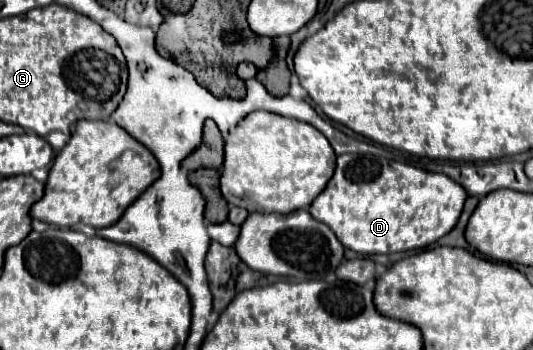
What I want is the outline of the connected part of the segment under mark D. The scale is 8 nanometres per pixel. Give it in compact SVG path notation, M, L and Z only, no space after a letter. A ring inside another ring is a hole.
M341 154L337 156L335 172L325 190L311 202L309 214L327 224L335 232L339 242L349 250L361 254L391 254L425 248L445 236L457 224L465 198L465 190L461 190L461 186L457 186L457 182L453 182L445 174L427 172L371 154Z

